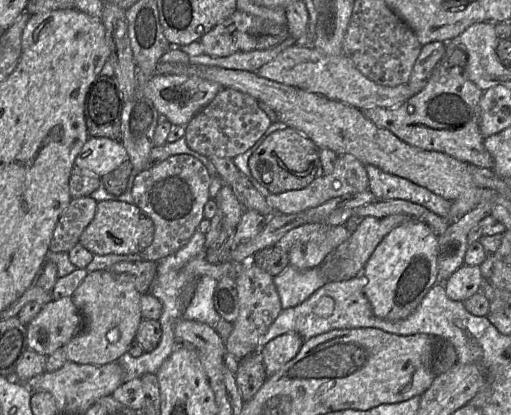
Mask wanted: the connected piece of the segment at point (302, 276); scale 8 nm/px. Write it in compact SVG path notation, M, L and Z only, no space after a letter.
M291 265L274 276L273 280L280 297L282 309L302 303L327 282L319 267L298 270Z

